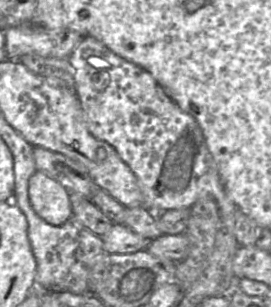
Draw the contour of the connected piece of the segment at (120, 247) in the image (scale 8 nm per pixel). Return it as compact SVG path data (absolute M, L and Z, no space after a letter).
M114 223L110 230L100 236L106 253L129 254L145 250L149 241L123 224Z

